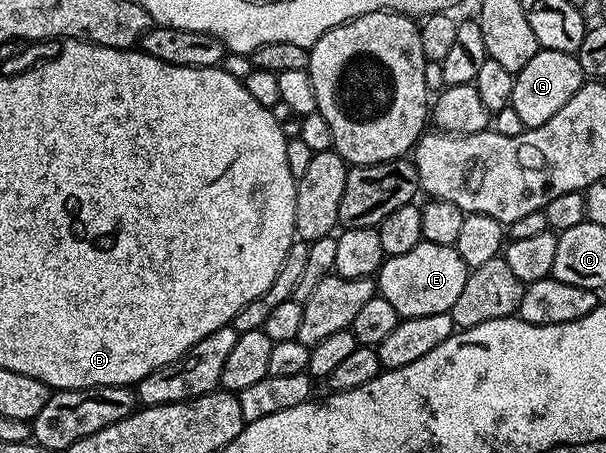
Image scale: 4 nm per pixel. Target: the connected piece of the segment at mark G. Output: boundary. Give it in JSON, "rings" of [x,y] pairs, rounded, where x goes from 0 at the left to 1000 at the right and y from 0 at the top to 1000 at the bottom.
{"rings":[[[889,106],[886,117],[847,168],[847,201],[842,232],[855,249],[866,285],[894,280],[967,185],[955,124],[934,113],[908,113]]]}

